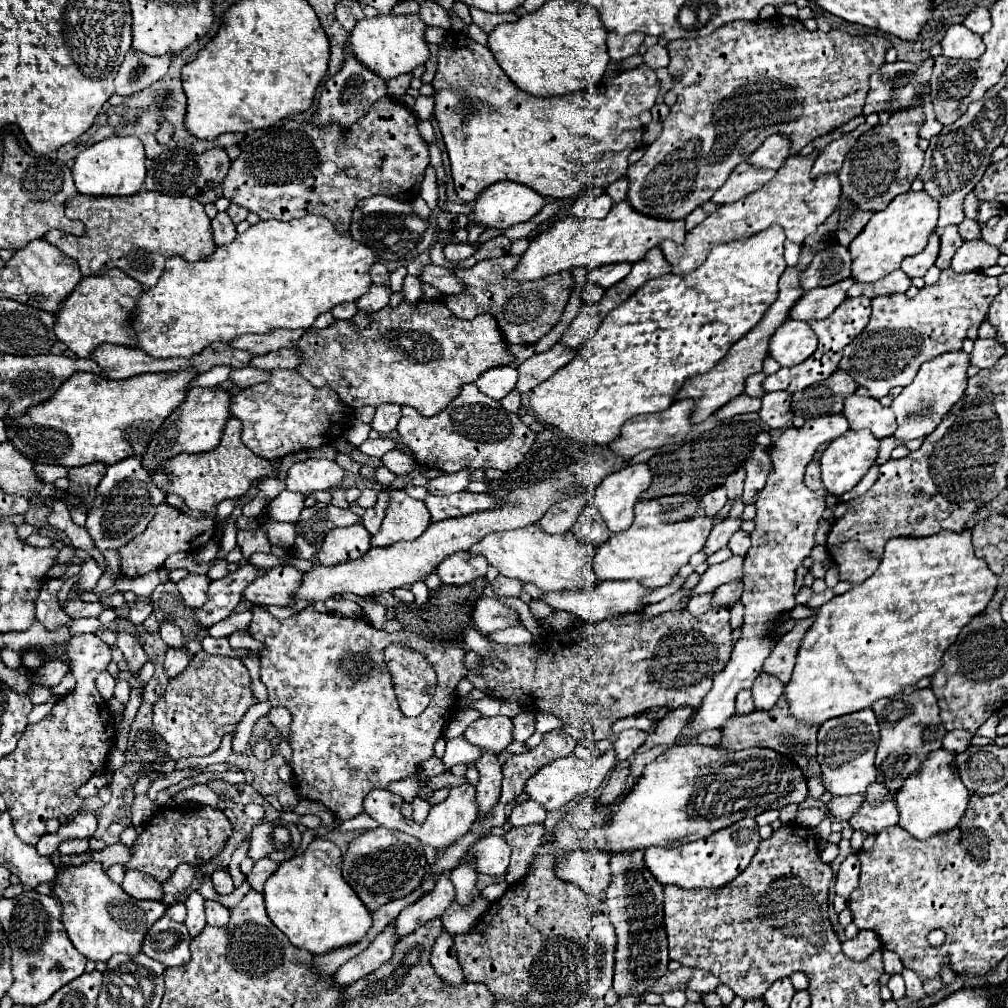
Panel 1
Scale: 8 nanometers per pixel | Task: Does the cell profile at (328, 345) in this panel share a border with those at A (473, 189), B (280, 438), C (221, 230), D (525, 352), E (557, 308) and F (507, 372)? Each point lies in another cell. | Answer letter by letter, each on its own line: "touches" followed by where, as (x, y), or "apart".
A: apart
B: touches (321, 387)
C: apart
D: touches (509, 354)
E: touches (474, 317)
F: touches (488, 368)

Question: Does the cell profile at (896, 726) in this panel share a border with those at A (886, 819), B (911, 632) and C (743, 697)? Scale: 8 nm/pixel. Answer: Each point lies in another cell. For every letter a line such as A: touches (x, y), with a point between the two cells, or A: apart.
A: touches (884, 787)
B: touches (884, 698)
C: apart

